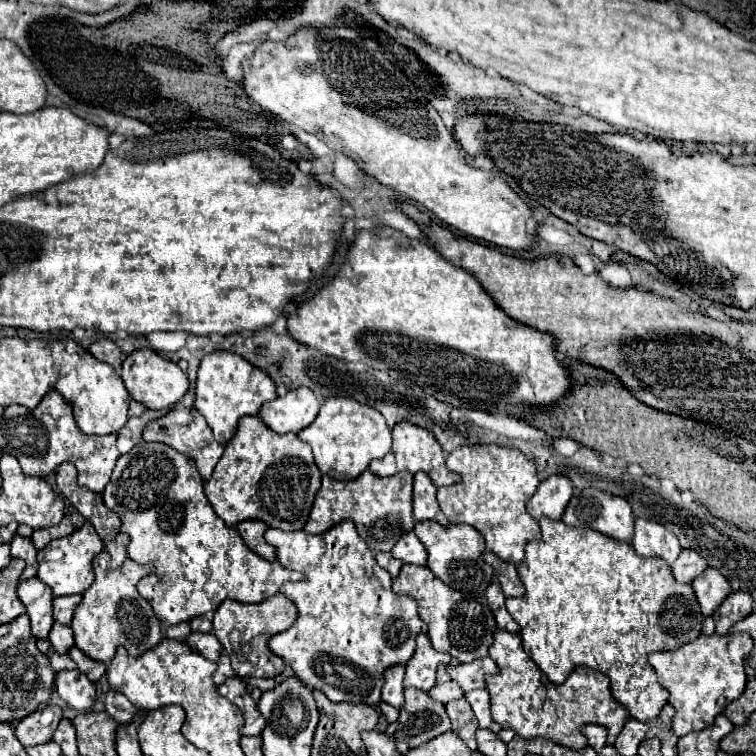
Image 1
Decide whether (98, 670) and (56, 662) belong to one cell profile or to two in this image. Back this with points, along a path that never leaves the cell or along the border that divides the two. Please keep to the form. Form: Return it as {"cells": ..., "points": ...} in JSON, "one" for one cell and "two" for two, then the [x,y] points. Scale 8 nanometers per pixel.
{"cells":"two","points":[[67,653],[69,655],[69,658],[71,658],[71,660],[73,660],[73,662],[75,662],[75,664],[77,665],[77,669]]}

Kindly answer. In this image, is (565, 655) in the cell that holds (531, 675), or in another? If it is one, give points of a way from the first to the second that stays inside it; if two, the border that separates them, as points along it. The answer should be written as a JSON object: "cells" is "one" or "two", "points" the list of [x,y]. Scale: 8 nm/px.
{"cells":"two","points":[[529,654],[533,662],[543,671],[543,674],[553,684],[556,684]]}

